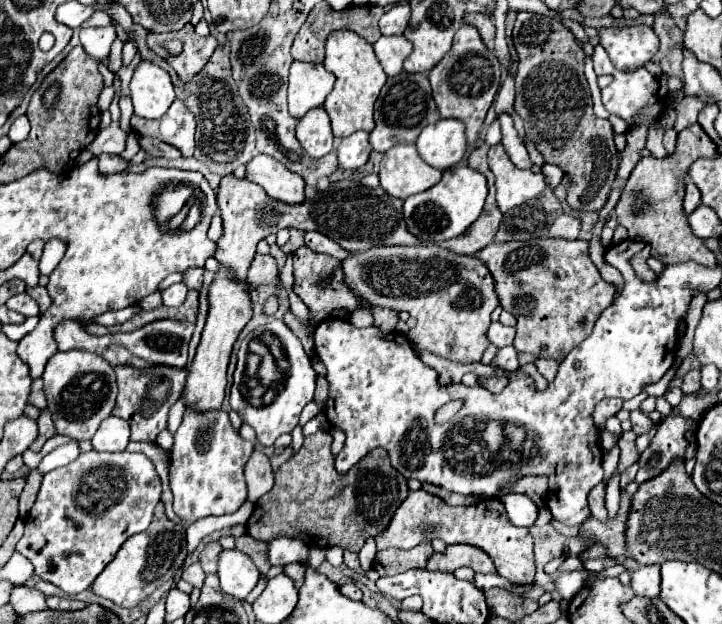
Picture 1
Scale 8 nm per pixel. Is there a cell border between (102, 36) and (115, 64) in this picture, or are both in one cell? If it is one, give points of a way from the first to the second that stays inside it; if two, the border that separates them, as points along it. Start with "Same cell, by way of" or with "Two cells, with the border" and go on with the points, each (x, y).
Two cells, with the border (108, 60), (112, 43), (117, 39)

